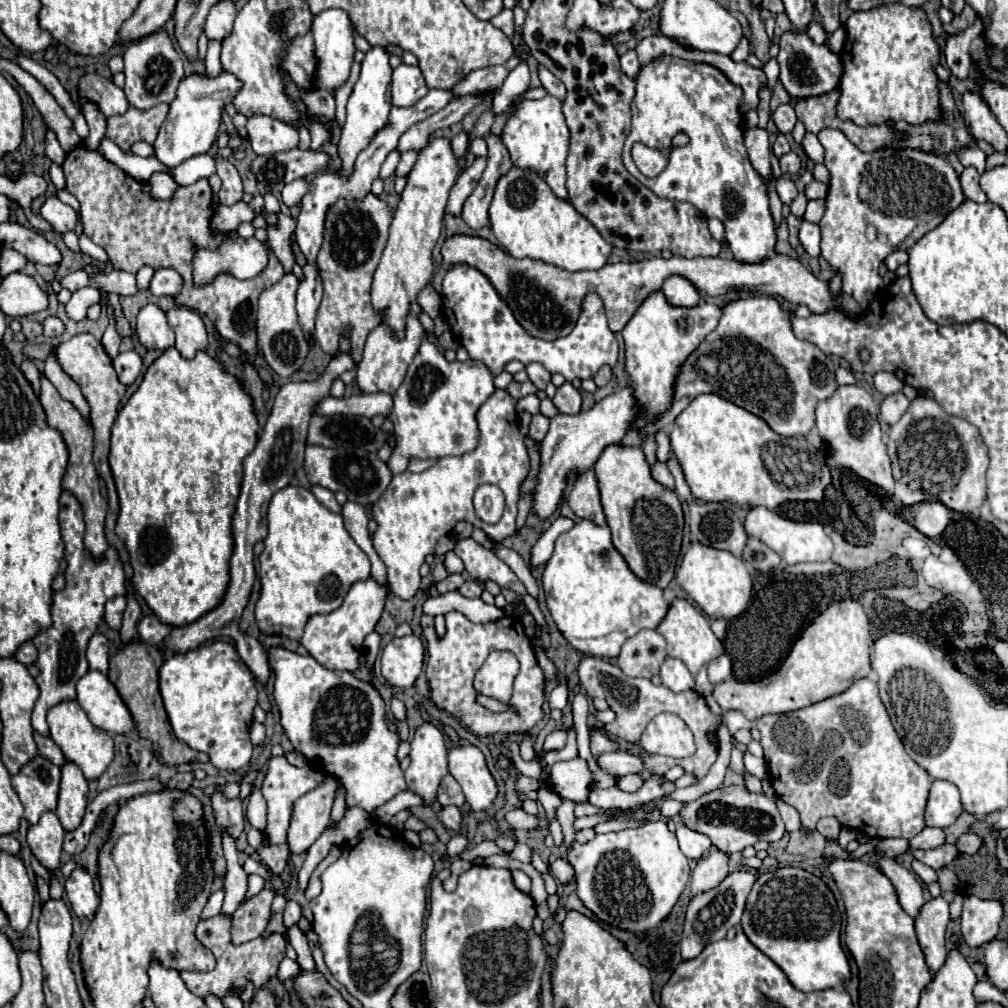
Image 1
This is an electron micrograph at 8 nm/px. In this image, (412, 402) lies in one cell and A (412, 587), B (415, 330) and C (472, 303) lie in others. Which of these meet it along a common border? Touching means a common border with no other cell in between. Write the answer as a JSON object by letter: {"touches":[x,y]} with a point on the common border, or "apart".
{"A":{"touches":[478,428]},"B":{"touches":[409,364]},"C":{"touches":[483,363]}}

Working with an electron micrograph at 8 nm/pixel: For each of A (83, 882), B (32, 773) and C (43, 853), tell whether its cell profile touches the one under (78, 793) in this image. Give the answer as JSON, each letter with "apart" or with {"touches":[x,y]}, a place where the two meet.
{"A":"apart","B":{"touches":[58,788]},"C":{"touches":[59,820]}}

